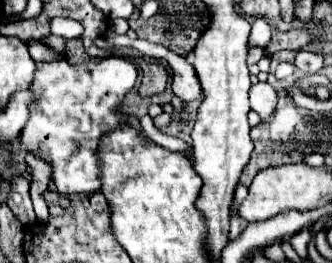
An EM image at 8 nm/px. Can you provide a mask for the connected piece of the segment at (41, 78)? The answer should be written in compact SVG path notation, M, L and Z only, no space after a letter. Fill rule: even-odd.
M104 58L102 62L86 62L72 66L66 60L44 62L36 68L32 90L44 92L30 106L30 120L22 128L18 140L20 146L52 166L52 180L60 194L88 194L98 192L100 182L100 158L98 146L102 134L130 126L144 138L140 120L132 114L124 114L120 104L136 84L136 68L124 58Z

